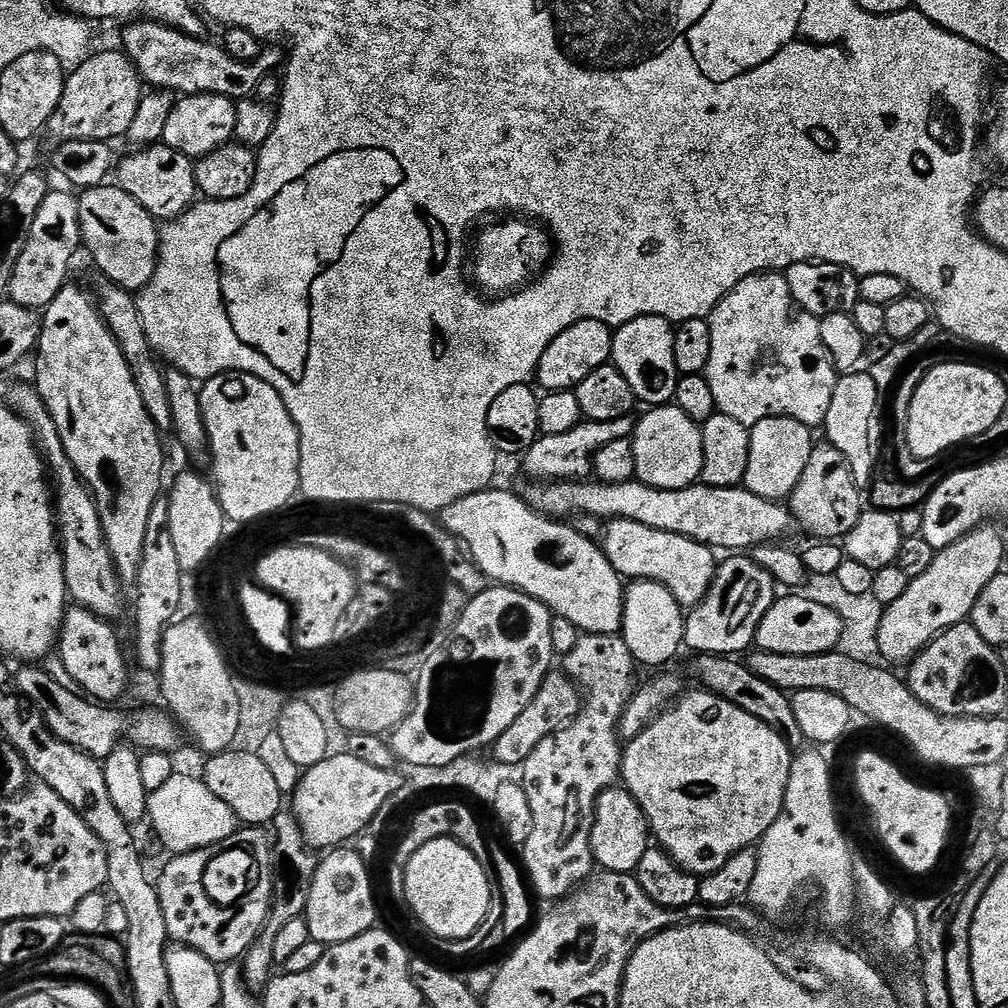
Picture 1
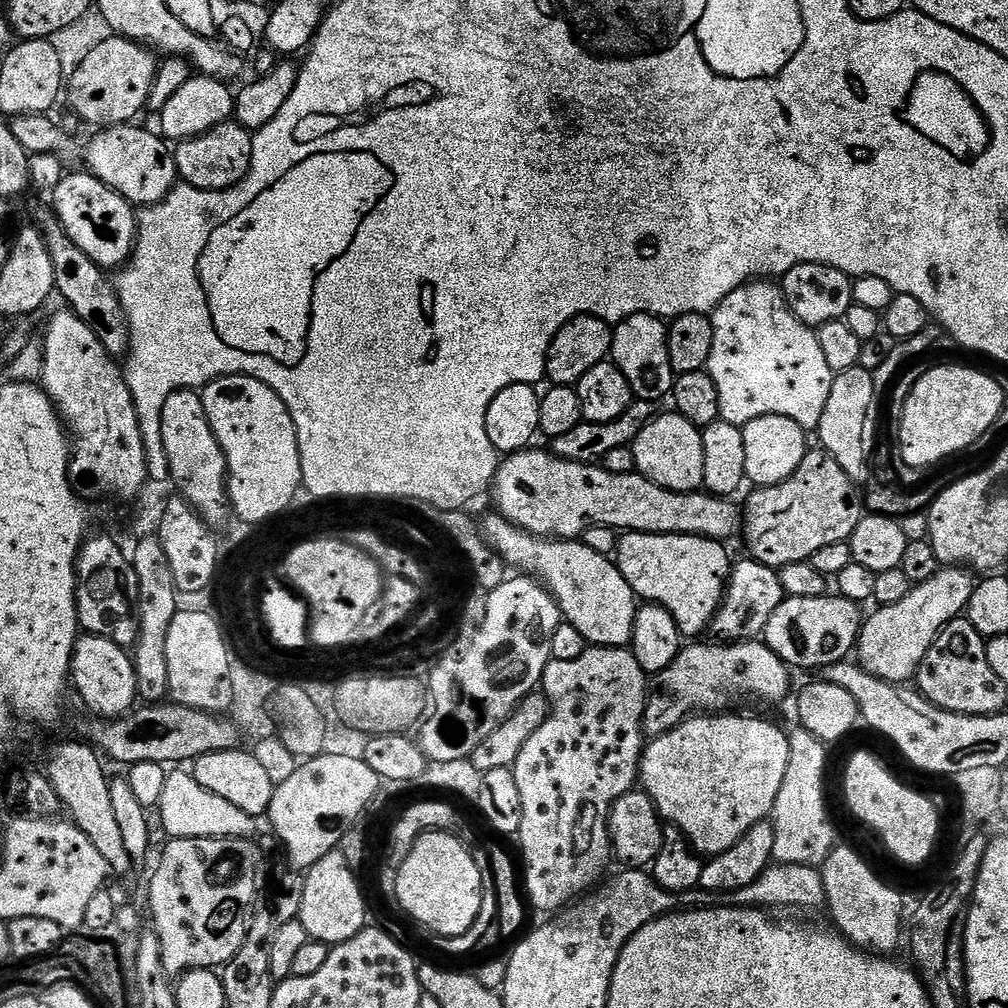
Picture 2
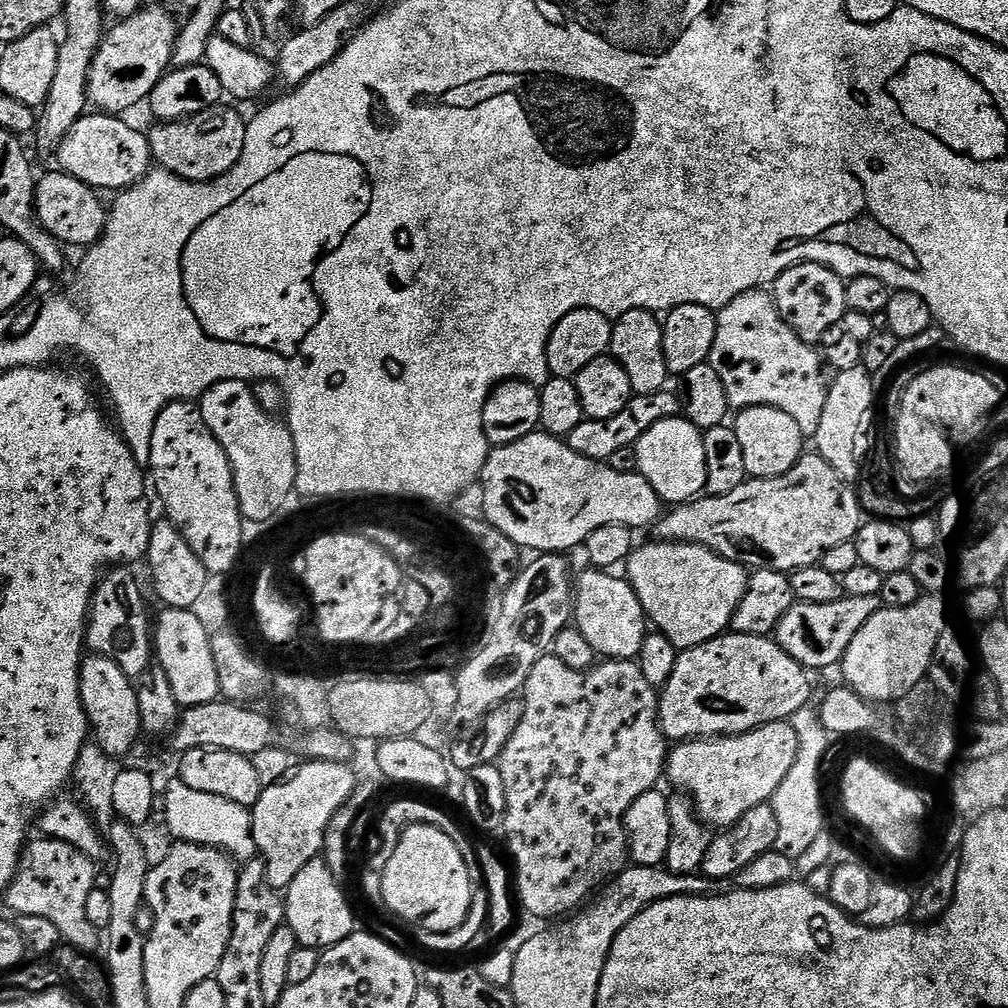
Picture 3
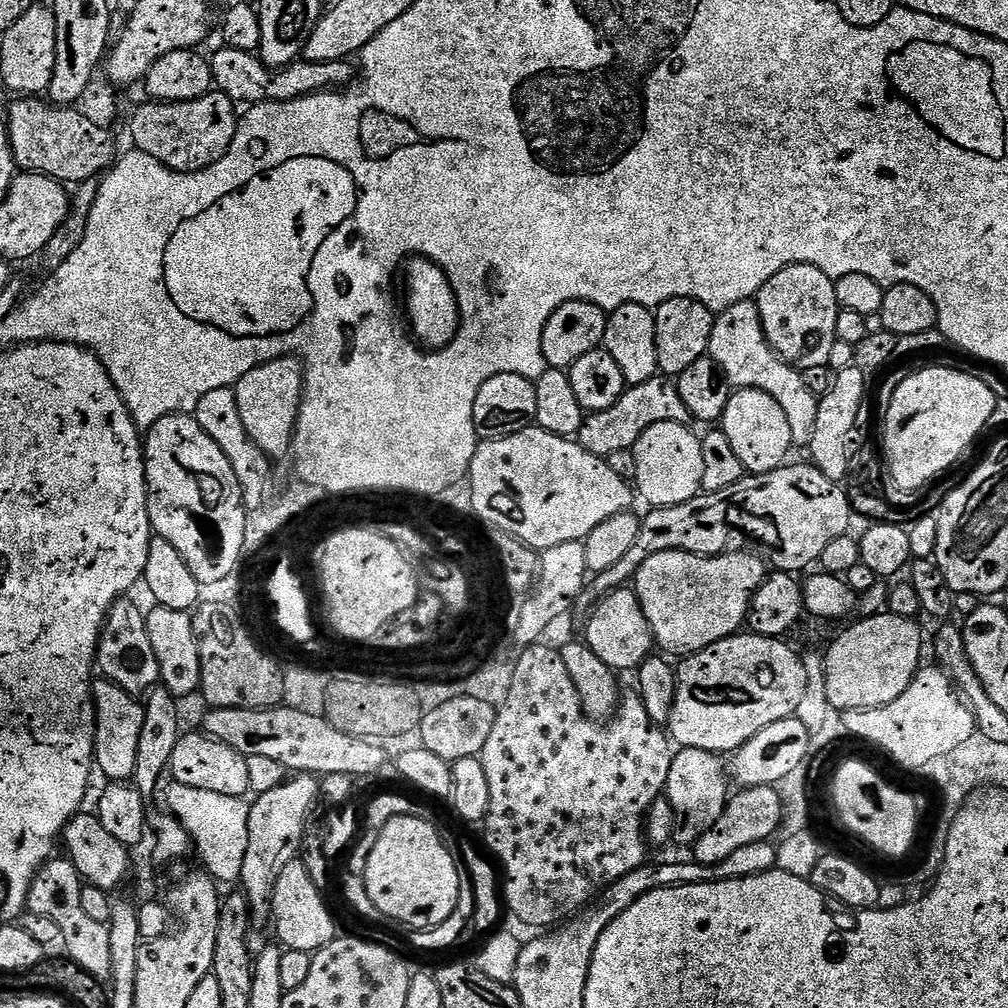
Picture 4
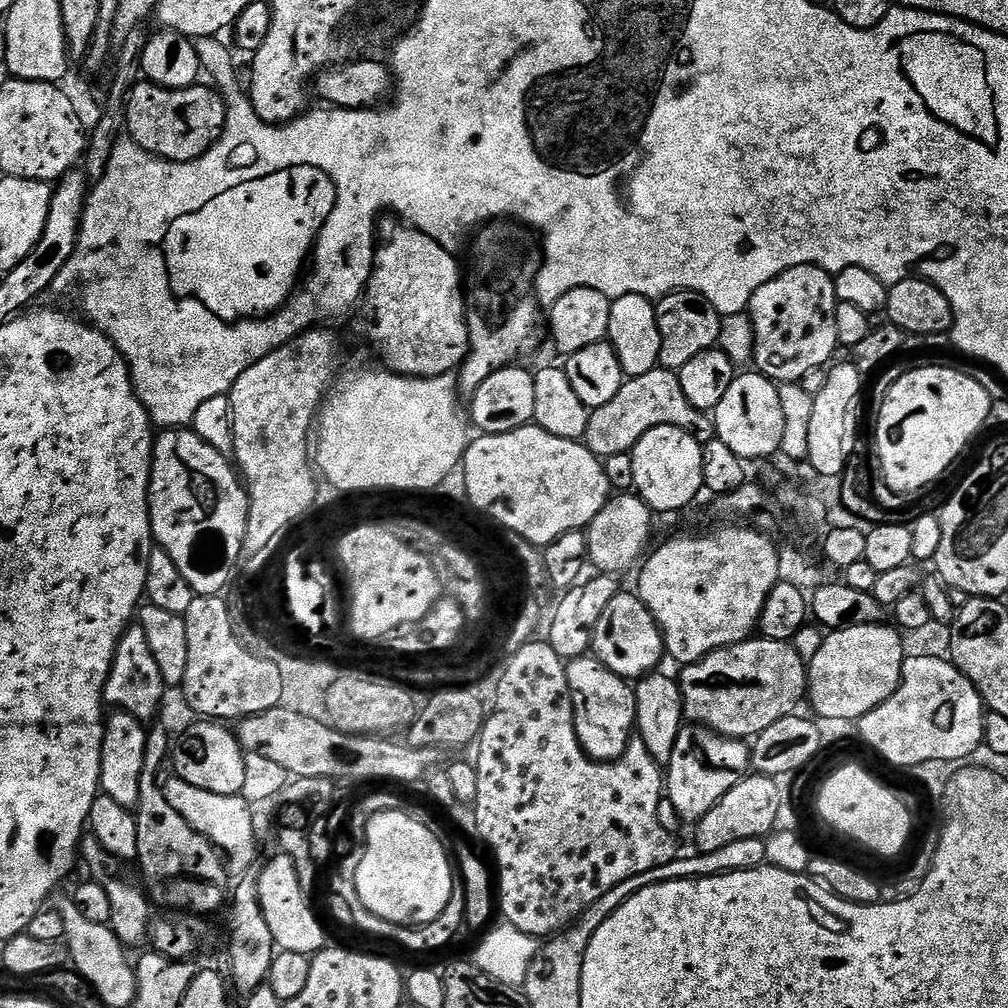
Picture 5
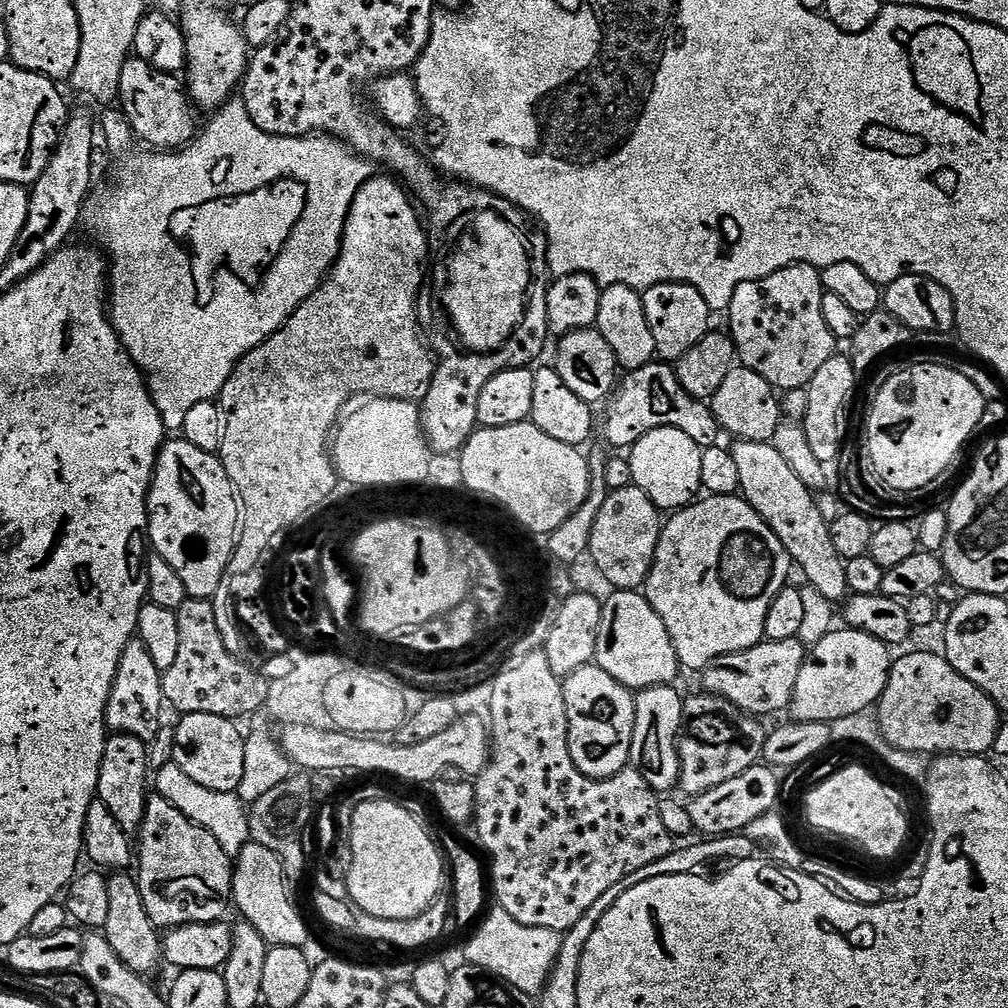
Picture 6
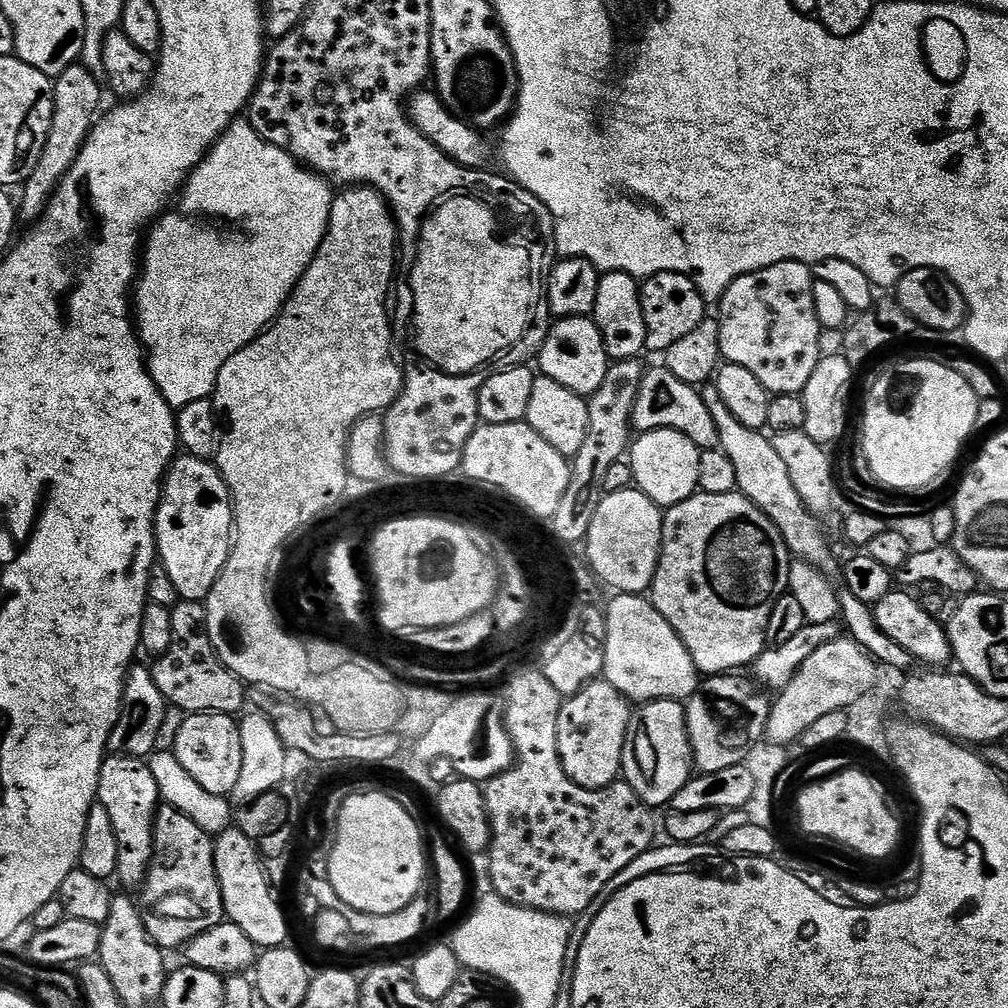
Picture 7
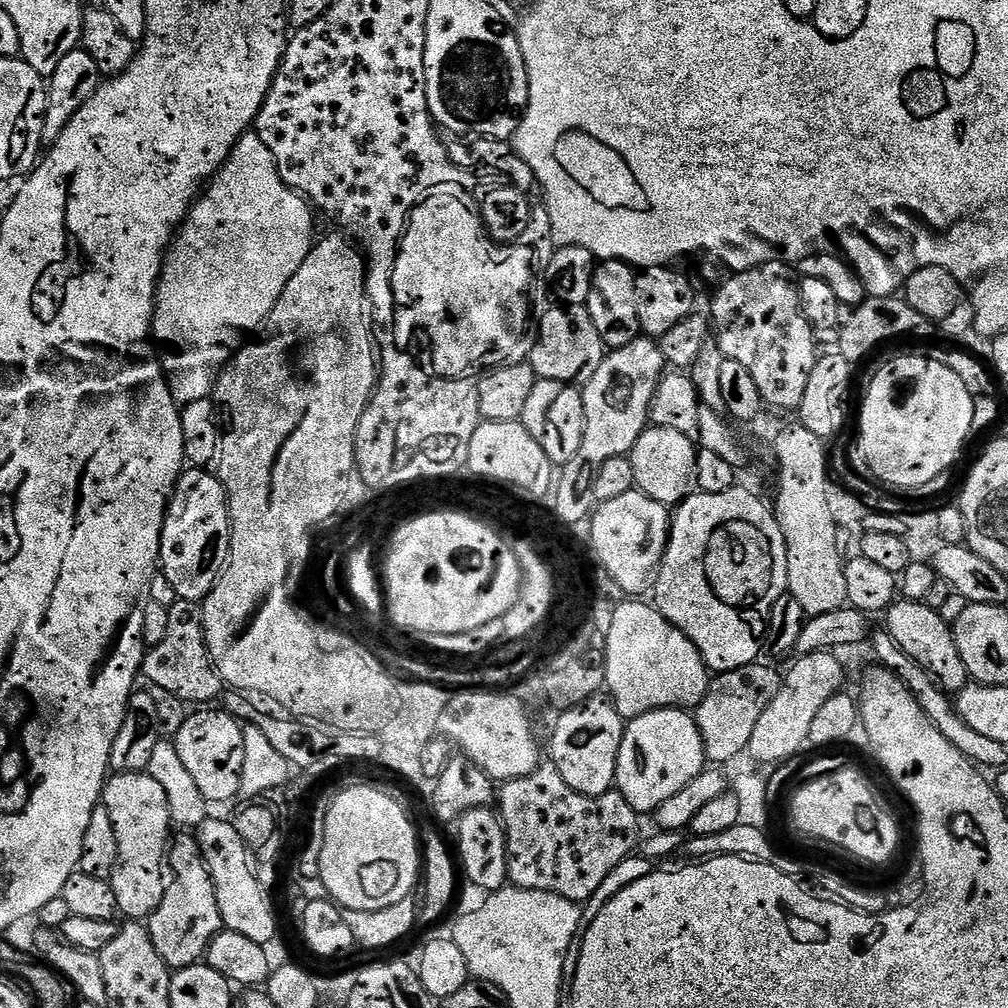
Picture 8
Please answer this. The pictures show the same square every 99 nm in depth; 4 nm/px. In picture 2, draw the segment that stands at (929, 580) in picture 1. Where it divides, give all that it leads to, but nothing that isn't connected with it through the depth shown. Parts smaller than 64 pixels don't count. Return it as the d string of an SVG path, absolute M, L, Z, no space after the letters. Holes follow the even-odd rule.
M944 566L930 582L912 587L902 602L877 607L877 612L863 621L854 649L855 655L860 655L860 667L891 684L911 681L940 631L967 609L974 587L972 576L973 573L963 567Z

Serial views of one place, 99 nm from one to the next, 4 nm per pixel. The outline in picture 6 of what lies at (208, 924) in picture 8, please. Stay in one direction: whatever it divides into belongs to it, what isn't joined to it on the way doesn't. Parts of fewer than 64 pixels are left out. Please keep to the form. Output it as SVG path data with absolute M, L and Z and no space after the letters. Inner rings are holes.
M153 795L151 799L148 801L148 805L146 806L146 810L144 811L144 820L140 823L140 830L138 833L138 839L141 840L141 844L138 844L138 868L140 864L140 872L138 871L138 883L140 886L140 893L142 894L142 902L146 906L146 914L150 914L150 922L154 922L154 926L157 930L171 930L173 928L181 928L182 926L186 926L187 924L214 924L225 919L224 916L230 909L233 907L232 903L232 870L234 867L233 857L228 856L226 854L226 850L222 850L222 846L218 846L218 838L214 838L214 834L210 834L210 830L206 830L202 826L198 826L194 823L190 818L186 818L186 814L182 814L182 810L178 810L175 806L173 806L170 802L166 802L162 797L158 795Z

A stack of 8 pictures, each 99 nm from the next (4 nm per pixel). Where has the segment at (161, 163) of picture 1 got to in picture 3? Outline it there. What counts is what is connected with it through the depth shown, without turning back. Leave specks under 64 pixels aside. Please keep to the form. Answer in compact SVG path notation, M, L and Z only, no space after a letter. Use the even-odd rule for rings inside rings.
M85 114L62 138L55 159L60 160L59 171L78 178L92 188L123 190L137 182L153 167L152 151L148 137L132 130L116 114Z

